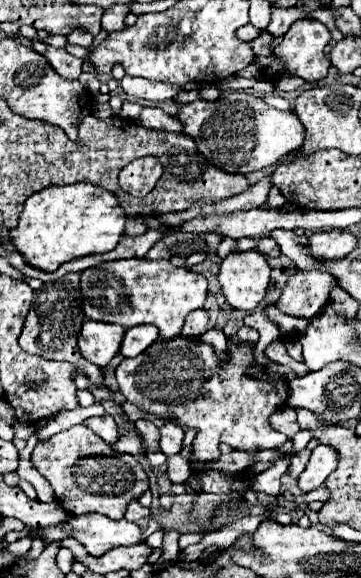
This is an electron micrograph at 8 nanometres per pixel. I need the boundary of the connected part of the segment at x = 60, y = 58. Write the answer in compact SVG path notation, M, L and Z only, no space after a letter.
M32 40L32 48L38 52L38 54L44 54L48 58L48 62L52 64L52 68L68 78L68 80L76 80L82 72L82 62L80 58L74 58L72 54L68 54L64 48L54 48L50 44L44 44L42 40Z

